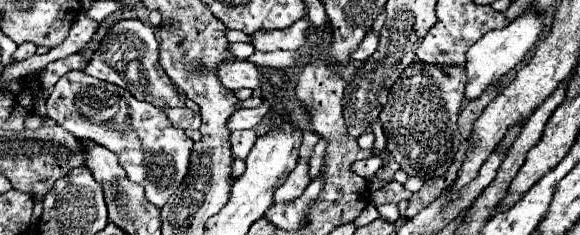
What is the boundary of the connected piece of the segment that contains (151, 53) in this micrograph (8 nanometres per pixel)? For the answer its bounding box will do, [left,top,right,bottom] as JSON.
[84,18,186,108]

